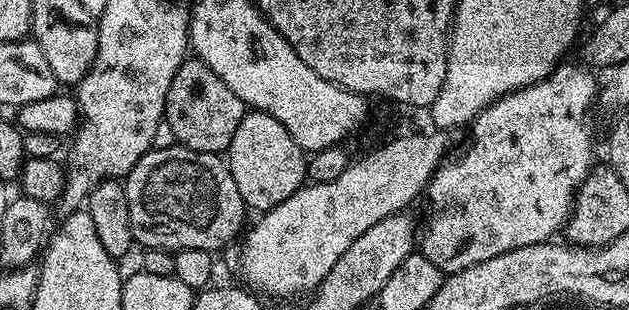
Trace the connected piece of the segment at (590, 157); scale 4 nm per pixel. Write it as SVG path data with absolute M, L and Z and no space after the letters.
M559 63L555 65L554 70L542 81L505 93L497 101L493 101L489 107L482 110L474 118L468 129L474 142L459 157L452 158L453 156L451 156L449 159L443 160L438 170L434 173L434 178L430 180L430 184L426 187L425 196L427 198L430 197L431 203L442 210L427 223L426 234L423 237L421 234L420 252L436 268L442 270L443 274L449 275L456 271L464 271L464 267L472 267L476 263L484 263L484 259L496 259L496 255L504 255L504 251L516 251L516 247L532 247L541 241L549 241L565 230L566 221L570 218L570 212L574 210L574 197L578 194L579 187L584 183L584 179L590 174L591 169L596 164L596 158L594 158L594 121L590 118L590 108L595 108L600 92L599 78L594 78L582 65L566 64Z

